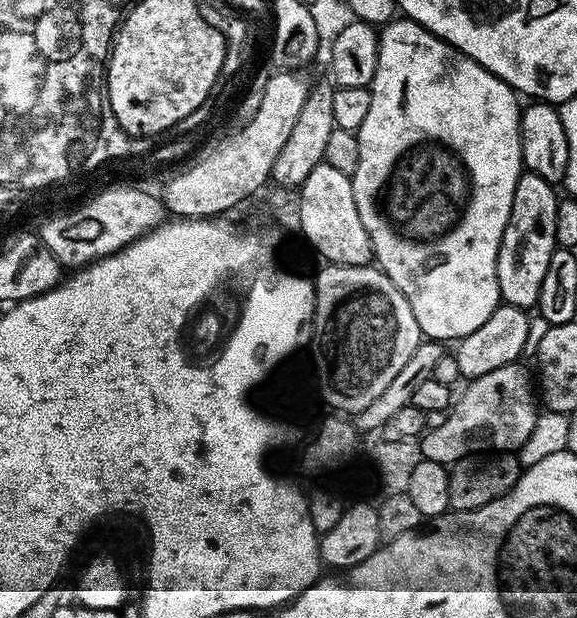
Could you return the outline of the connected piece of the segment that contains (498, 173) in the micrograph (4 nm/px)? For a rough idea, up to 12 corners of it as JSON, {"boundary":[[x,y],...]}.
{"boundary":[[405,16],[356,132],[373,261],[430,340],[500,304],[519,95]]}

